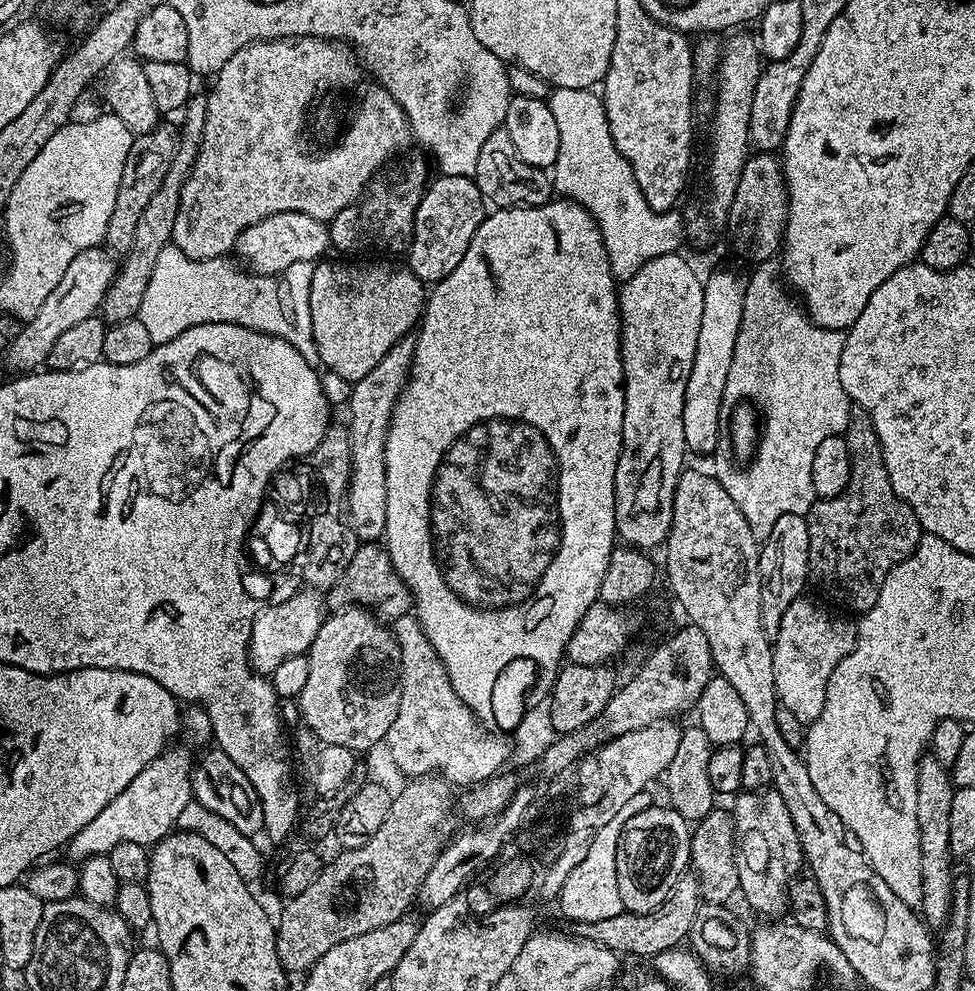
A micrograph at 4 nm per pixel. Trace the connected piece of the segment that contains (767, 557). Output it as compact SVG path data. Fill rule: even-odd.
M782 514L774 522L774 530L762 542L760 549L760 585L762 586L762 622L764 629L774 634L782 621L782 614L809 583L808 555L810 554L810 530L807 516Z

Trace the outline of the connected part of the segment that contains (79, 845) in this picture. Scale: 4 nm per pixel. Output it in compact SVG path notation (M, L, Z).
M169 746L150 766L110 802L102 810L102 814L96 815L87 826L82 826L78 834L69 840L66 845L67 859L72 862L83 862L92 856L107 856L114 846L122 842L138 842L145 846L151 846L164 839L169 832L176 828L178 814L186 810L186 806L193 803L192 791L192 756L184 748Z

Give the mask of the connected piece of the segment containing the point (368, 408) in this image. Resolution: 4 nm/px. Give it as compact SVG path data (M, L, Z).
M409 334L394 342L394 346L386 350L382 362L378 362L378 366L374 366L374 370L370 370L366 378L352 384L352 393L346 405L346 427L350 438L352 463L346 505L348 504L348 520L352 523L350 531L360 542L379 541L386 530L386 434L392 421L395 400L404 393L415 349L415 335Z

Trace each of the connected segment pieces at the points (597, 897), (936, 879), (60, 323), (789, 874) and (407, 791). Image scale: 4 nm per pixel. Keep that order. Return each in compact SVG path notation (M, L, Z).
M645 790L634 794L634 798L630 798L630 802L626 802L626 806L622 806L622 810L618 810L618 814L614 814L614 818L610 818L610 822L606 822L602 830L598 830L598 834L594 834L590 842L590 850L586 850L586 858L582 858L582 862L578 862L574 870L570 870L558 897L560 912L566 919L579 924L599 922L602 918L614 918L614 914L625 912L622 898L618 895L618 862L616 861L618 842L625 820L633 812L641 812L643 808L653 807L654 800L650 793L651 791Z
M931 754L920 757L918 762L918 838L920 839L920 857L922 858L922 902L918 912L929 929L939 930L947 922L947 915L950 914L951 886L954 877L952 863L952 847L950 846L950 806L954 802L956 788L952 783L952 773L934 759Z
M97 246L82 250L66 266L66 274L62 274L62 279L58 281L58 286L46 294L46 302L38 306L38 314L34 314L29 320L23 321L20 333L9 339L6 359L16 374L31 374L45 363L47 355L70 326L77 325L78 322L85 321L91 316L97 315L101 311L103 296L107 292L113 277L117 273L117 261L107 247Z
M774 790L759 792L741 791L735 797L730 811L734 830L736 831L736 862L738 864L739 891L744 892L748 904L756 912L761 912L764 918L776 918L780 911L788 908L788 885L801 875L805 867L804 851L798 842L798 830L794 830L794 821L786 810L786 802L782 802L782 794Z
M439 774L418 776L407 783L400 793L397 791L393 795L386 822L378 826L374 838L357 848L337 851L337 856L332 861L328 860L314 880L301 893L293 895L288 900L289 904L281 910L280 920L278 916L275 925L276 949L285 970L307 970L318 962L318 958L322 958L322 954L326 954L326 950L330 950L330 946L338 946L338 942L346 938L366 934L366 930L390 926L409 915L408 907L419 897L422 878L430 874L430 866L434 866L446 843L444 823L448 820L448 811L454 808L454 788Z

